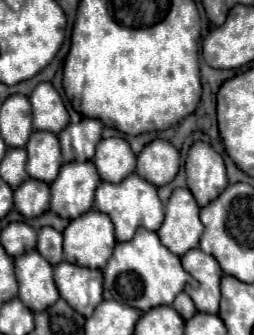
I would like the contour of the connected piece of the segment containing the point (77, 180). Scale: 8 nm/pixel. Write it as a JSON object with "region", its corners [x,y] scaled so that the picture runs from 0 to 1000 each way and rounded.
{"region":[[[276,481],[236,499],[228,528],[197,546],[197,630],[283,654],[370,612],[370,570],[394,546],[362,481]]]}

